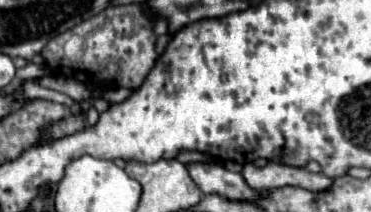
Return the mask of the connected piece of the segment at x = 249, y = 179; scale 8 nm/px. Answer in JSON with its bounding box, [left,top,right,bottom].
[241,162,331,192]

